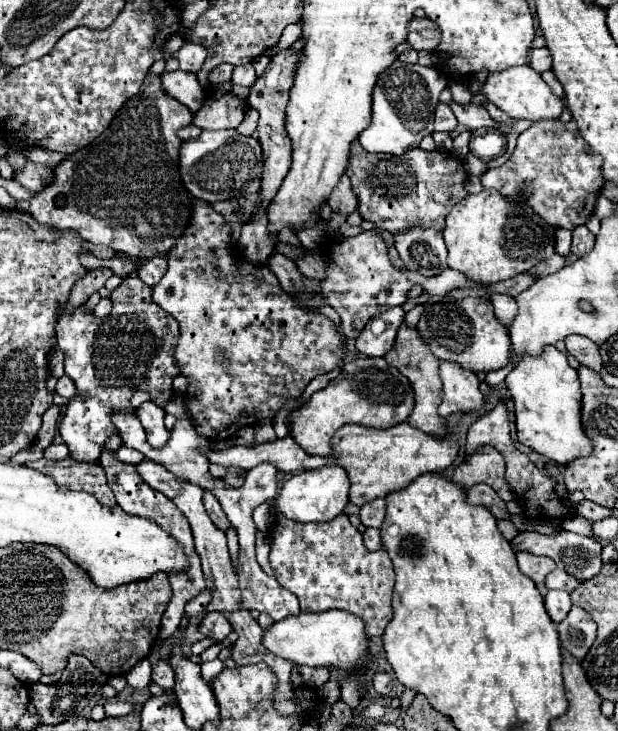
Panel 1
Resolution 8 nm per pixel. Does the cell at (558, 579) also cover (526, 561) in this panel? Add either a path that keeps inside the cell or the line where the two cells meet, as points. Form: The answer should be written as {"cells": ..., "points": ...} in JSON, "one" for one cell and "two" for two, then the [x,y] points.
{"cells":"two","points":[[549,590],[546,587],[545,578],[546,575],[548,575],[548,573],[551,573],[556,568]]}

